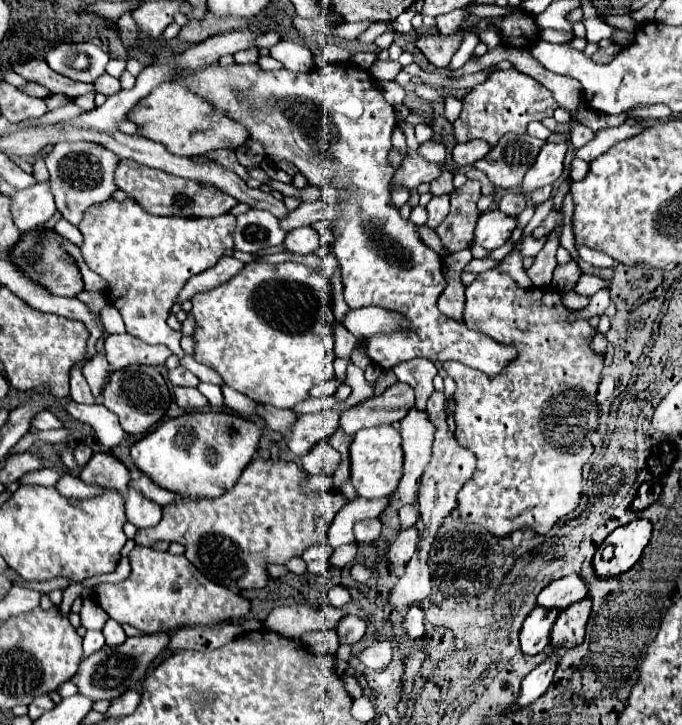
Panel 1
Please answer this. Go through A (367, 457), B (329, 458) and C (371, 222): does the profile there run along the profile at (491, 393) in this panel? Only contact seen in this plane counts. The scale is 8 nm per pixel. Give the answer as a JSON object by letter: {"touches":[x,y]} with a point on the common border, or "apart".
{"A":"apart","B":"apart","C":{"touches":[490,338]}}

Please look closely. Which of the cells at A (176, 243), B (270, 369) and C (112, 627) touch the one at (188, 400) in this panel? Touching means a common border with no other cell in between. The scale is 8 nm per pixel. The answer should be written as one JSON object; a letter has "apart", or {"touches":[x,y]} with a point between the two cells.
{"A":"apart","B":"apart","C":"apart"}

